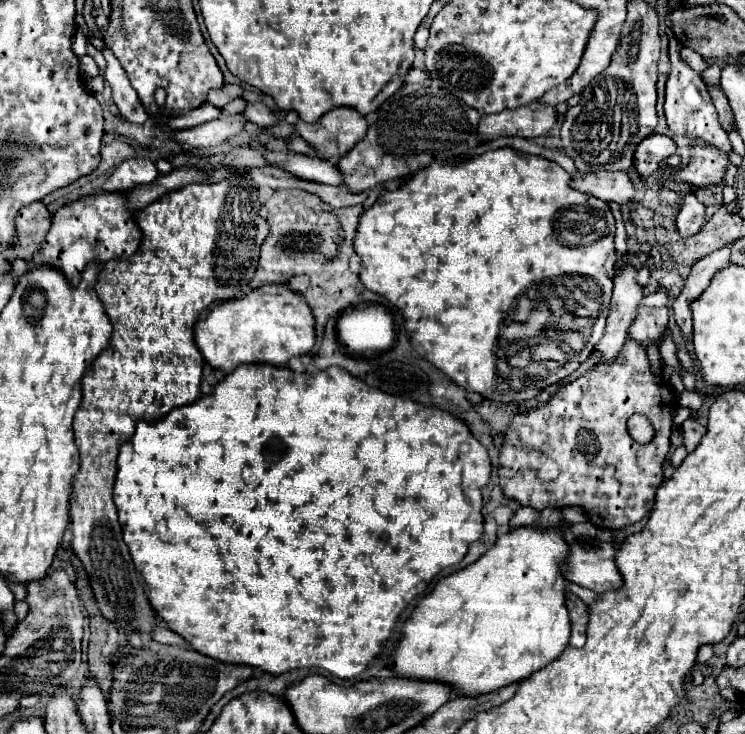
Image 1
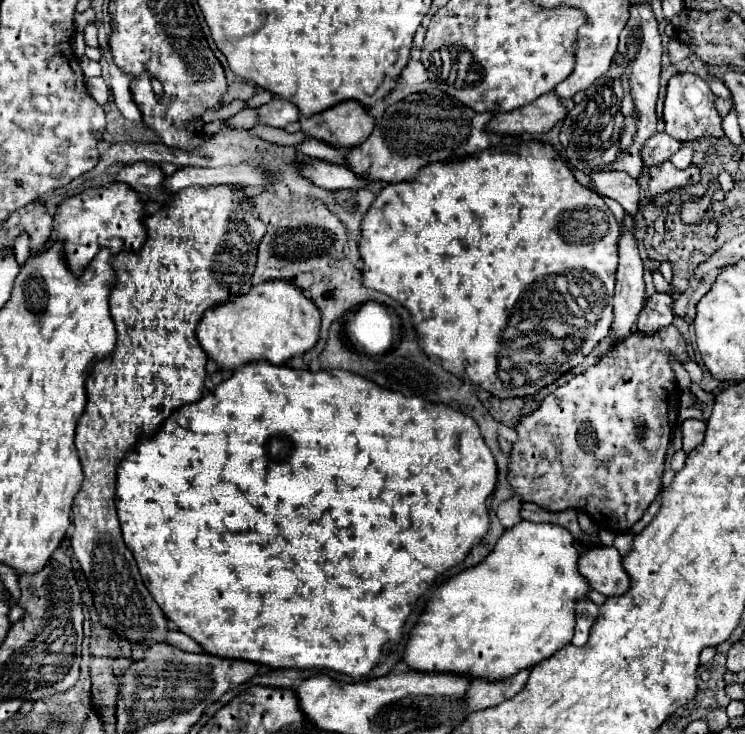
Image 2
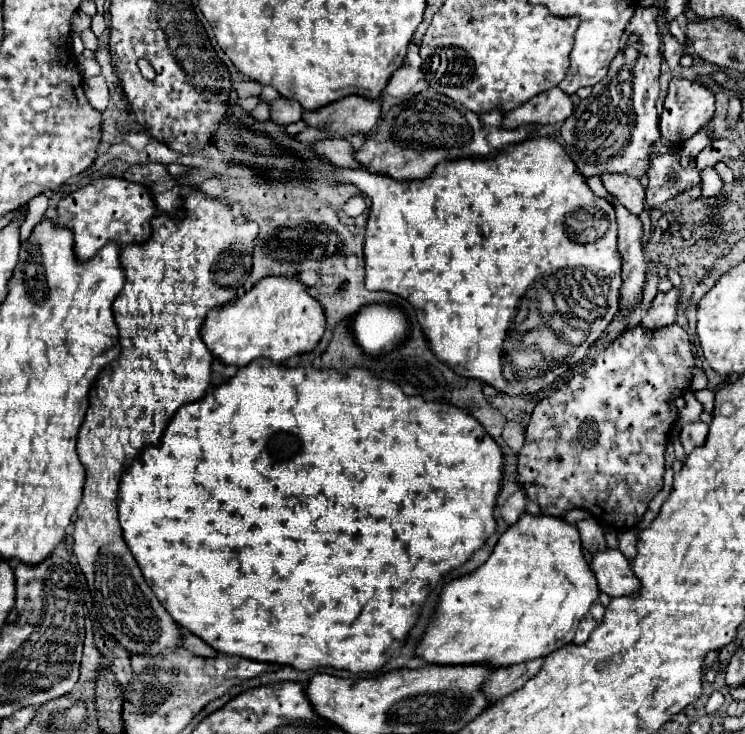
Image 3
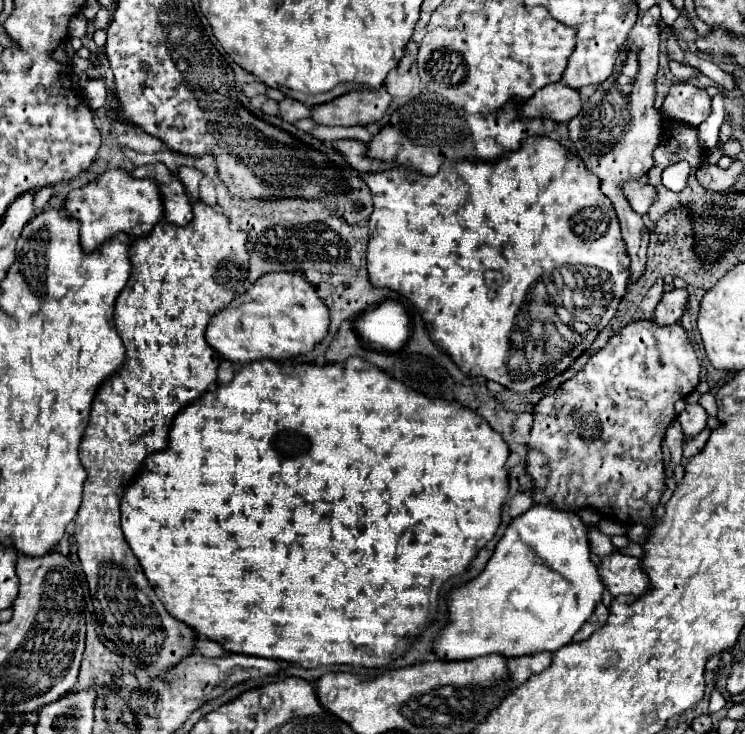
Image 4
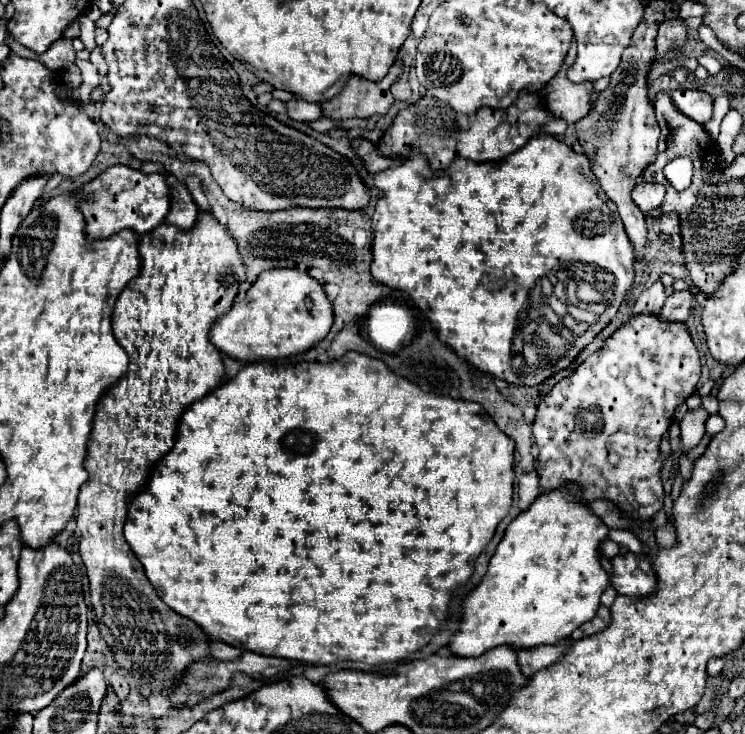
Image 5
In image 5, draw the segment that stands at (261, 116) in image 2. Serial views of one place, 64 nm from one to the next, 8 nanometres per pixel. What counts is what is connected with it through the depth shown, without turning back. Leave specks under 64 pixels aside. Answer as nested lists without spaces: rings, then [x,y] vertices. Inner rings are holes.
[[[296,98],[286,102],[286,114],[288,114],[288,118],[292,118],[296,122],[308,122],[308,120],[322,118],[320,104],[308,104],[308,102],[296,100]]]

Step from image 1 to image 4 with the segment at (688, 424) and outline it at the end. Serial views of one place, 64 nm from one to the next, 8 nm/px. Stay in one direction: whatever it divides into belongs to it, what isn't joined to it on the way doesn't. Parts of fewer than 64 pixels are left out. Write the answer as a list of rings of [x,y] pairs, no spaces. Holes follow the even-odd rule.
[[[704,428],[700,434],[696,434],[692,438],[684,436],[684,458],[690,458],[694,452],[702,450],[706,440],[708,440],[708,436],[710,436],[710,428]]]

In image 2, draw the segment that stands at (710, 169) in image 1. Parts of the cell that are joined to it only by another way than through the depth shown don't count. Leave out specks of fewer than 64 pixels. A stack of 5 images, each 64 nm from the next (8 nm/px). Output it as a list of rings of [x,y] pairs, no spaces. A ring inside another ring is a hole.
[[[664,162],[656,168],[648,170],[652,174],[650,178],[650,194],[656,196],[656,192],[670,192],[676,188],[684,188],[700,181],[701,176],[698,174],[698,166],[688,166],[686,170],[678,170],[672,166],[672,162]]]

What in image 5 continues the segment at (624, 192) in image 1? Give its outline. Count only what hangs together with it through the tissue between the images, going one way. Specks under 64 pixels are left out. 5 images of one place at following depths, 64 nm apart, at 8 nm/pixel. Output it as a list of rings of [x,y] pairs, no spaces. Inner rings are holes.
[[[640,182],[634,186],[632,190],[632,200],[634,204],[646,214],[652,212],[660,206],[664,198],[664,186],[662,184],[648,184],[648,182]]]

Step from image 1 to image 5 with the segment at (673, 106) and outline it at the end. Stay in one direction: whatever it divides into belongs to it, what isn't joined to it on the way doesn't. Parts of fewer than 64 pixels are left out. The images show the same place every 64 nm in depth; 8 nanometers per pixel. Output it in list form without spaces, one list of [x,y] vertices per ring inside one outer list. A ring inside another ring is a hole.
[[[676,88],[674,92],[670,92],[670,98],[678,112],[682,112],[698,124],[706,124],[712,118],[712,98],[702,90]]]

